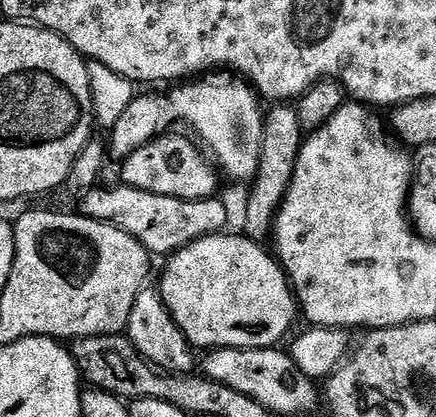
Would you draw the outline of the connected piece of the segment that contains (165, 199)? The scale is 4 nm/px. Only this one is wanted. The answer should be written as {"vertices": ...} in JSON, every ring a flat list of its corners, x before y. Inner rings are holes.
{"vertices":[[126,184,118,185,100,185,86,191,82,195,81,213,85,218,121,228,126,234,136,238,152,255,170,256,199,238,228,229,227,206,219,202,218,197,187,200,145,192,141,188,133,188]]}

